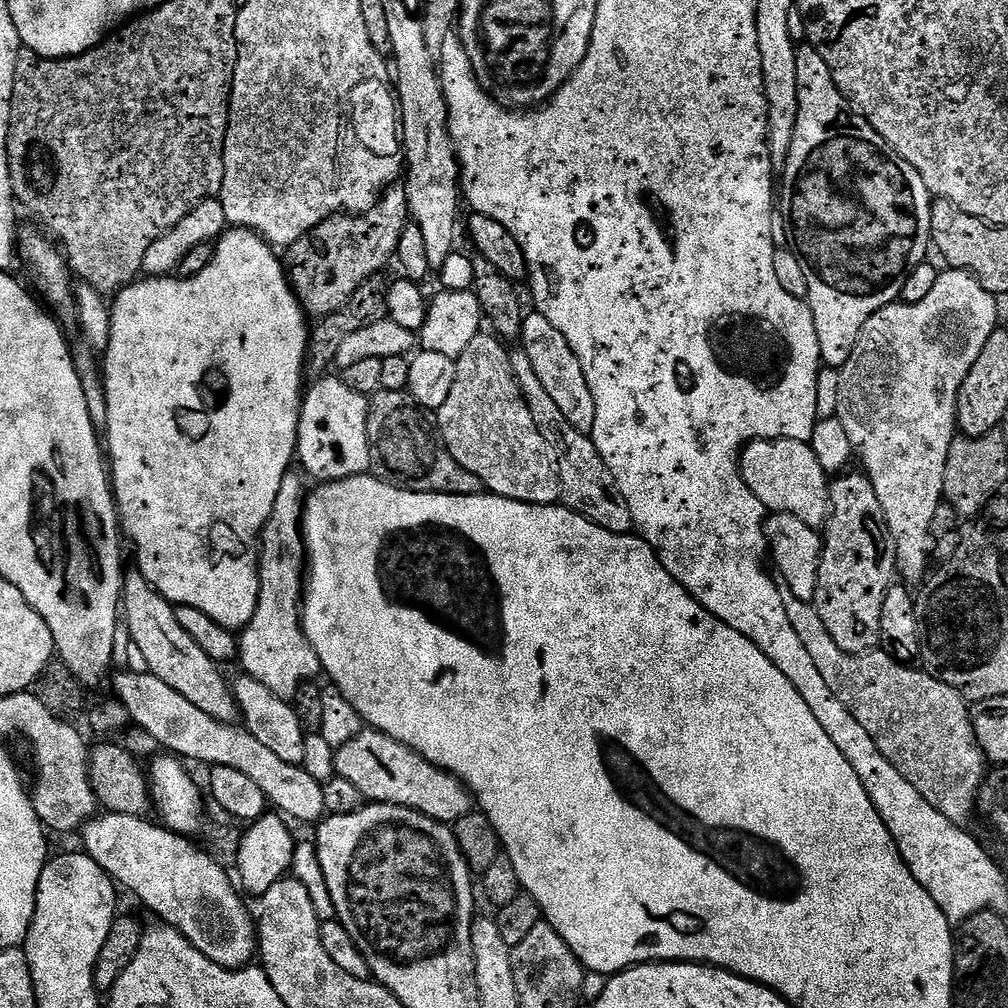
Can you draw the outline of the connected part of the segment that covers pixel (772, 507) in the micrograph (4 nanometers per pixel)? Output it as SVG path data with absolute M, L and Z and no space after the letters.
M752 440L740 454L740 473L754 498L769 513L794 514L806 526L823 529L830 511L830 476L824 472L811 443L803 440Z

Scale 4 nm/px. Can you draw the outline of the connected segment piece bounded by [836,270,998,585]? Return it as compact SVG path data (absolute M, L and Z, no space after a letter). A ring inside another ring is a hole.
M959 270L941 271L934 282L934 290L930 290L930 294L926 294L926 298L922 298L922 302L888 304L882 310L874 313L866 322L866 326L862 326L862 334L858 334L858 342L854 346L850 358L838 369L840 381L838 382L836 416L840 418L846 428L847 437L850 438L850 446L852 447L855 459L857 461L860 459L861 465L859 464L859 467L864 475L870 478L870 482L878 494L878 502L882 502L882 514L886 518L888 529L892 535L892 541L896 547L898 576L901 581L907 582L909 585L916 583L916 585L919 585L929 571L928 548L931 549L933 547L930 522L934 522L934 510L938 510L938 506L944 500L946 458L950 454L950 446L953 440L958 435L958 425L956 422L958 394L962 390L962 382L966 382L966 374L970 374L970 369L973 368L974 362L978 362L978 354L982 354L982 349L986 346L986 341L990 338L990 334L994 334L998 330L998 324L996 324L996 304L998 304L997 297L993 296L991 292L987 292L976 280L976 277L971 276L969 272L961 272Z

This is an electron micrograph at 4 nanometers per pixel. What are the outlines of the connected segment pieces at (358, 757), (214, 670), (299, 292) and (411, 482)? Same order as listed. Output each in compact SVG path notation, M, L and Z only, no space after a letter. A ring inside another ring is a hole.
M365 726L350 742L336 749L336 775L354 785L365 801L406 806L434 818L439 824L454 826L458 818L473 811L474 797L451 772L431 764L410 746L390 738L377 728Z
M139 570L125 575L122 589L122 620L128 623L128 636L144 659L143 667L152 675L162 678L170 690L178 690L182 698L194 702L198 710L210 718L231 724L237 719L238 709L229 683L220 674L221 669L198 647L198 642L182 630L172 603L156 591Z
M396 182L384 189L380 200L373 208L363 214L337 214L322 221L314 230L310 230L298 242L288 245L282 256L282 263L288 274L288 282L292 285L293 292L300 299L305 313L309 317L319 318L326 314L334 314L362 282L371 276L379 276L388 263L393 263L402 232L410 223L408 214L408 190L403 183Z
M379 391L368 402L368 441L370 442L371 471L396 488L411 492L433 492L451 496L479 496L482 485L470 470L466 470L450 454L443 440L434 431L434 424L428 421L429 413L407 391Z

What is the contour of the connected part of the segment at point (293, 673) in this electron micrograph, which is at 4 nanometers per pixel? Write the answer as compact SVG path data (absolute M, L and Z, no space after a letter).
M295 474L285 476L282 490L278 490L278 498L274 502L274 510L264 523L258 539L257 606L250 622L238 636L238 664L244 667L241 669L258 682L262 682L266 690L272 690L274 694L278 694L278 698L286 701L291 701L301 685L315 681L316 675L319 677L322 672L318 654L314 646L310 646L302 623L302 597L306 591L306 553L302 535L305 499L306 487L304 488L303 482Z

